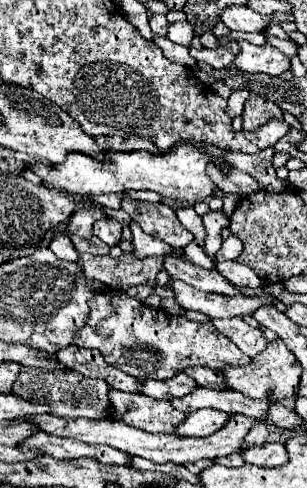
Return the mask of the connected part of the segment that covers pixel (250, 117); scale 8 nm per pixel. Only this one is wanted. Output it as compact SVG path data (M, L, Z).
M251 95L249 101L245 103L245 111L243 111L243 129L255 131L273 117L281 119L279 105L273 103L273 101L267 101L265 97Z

